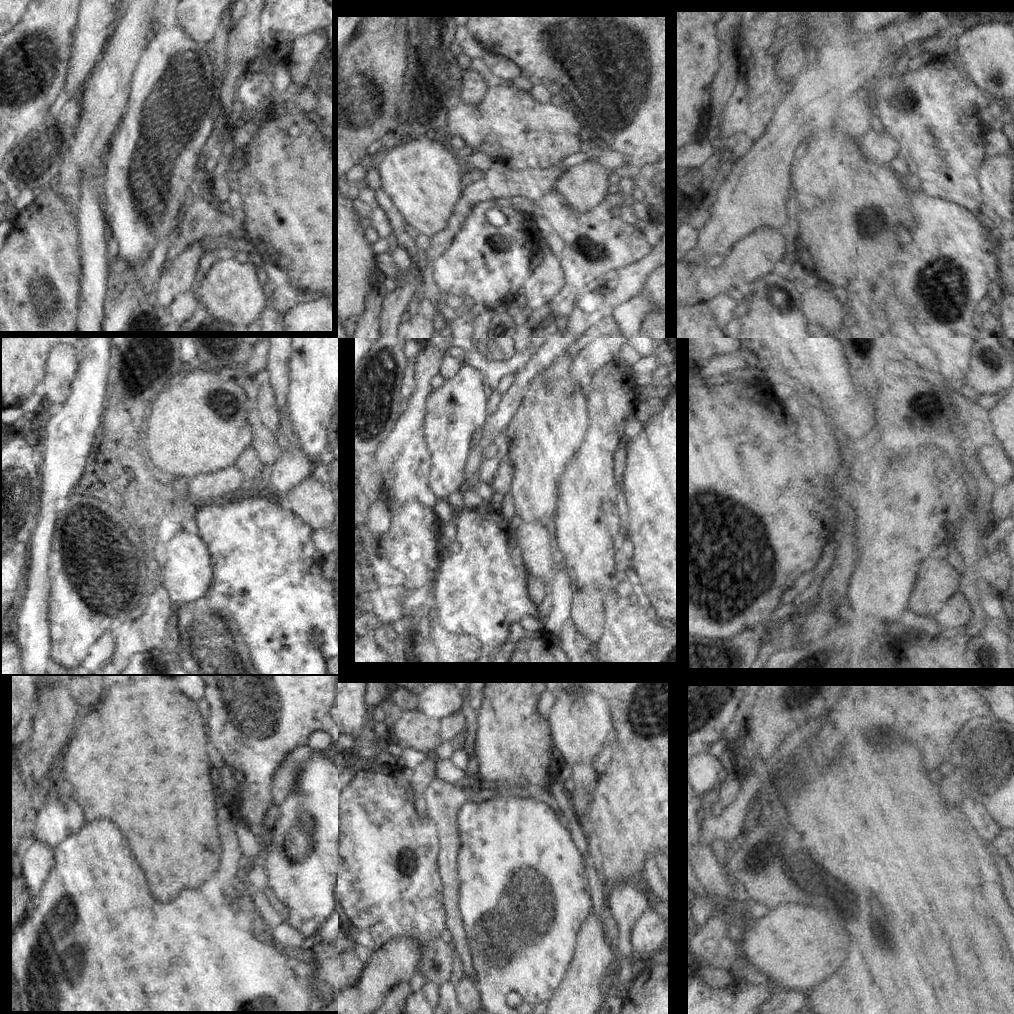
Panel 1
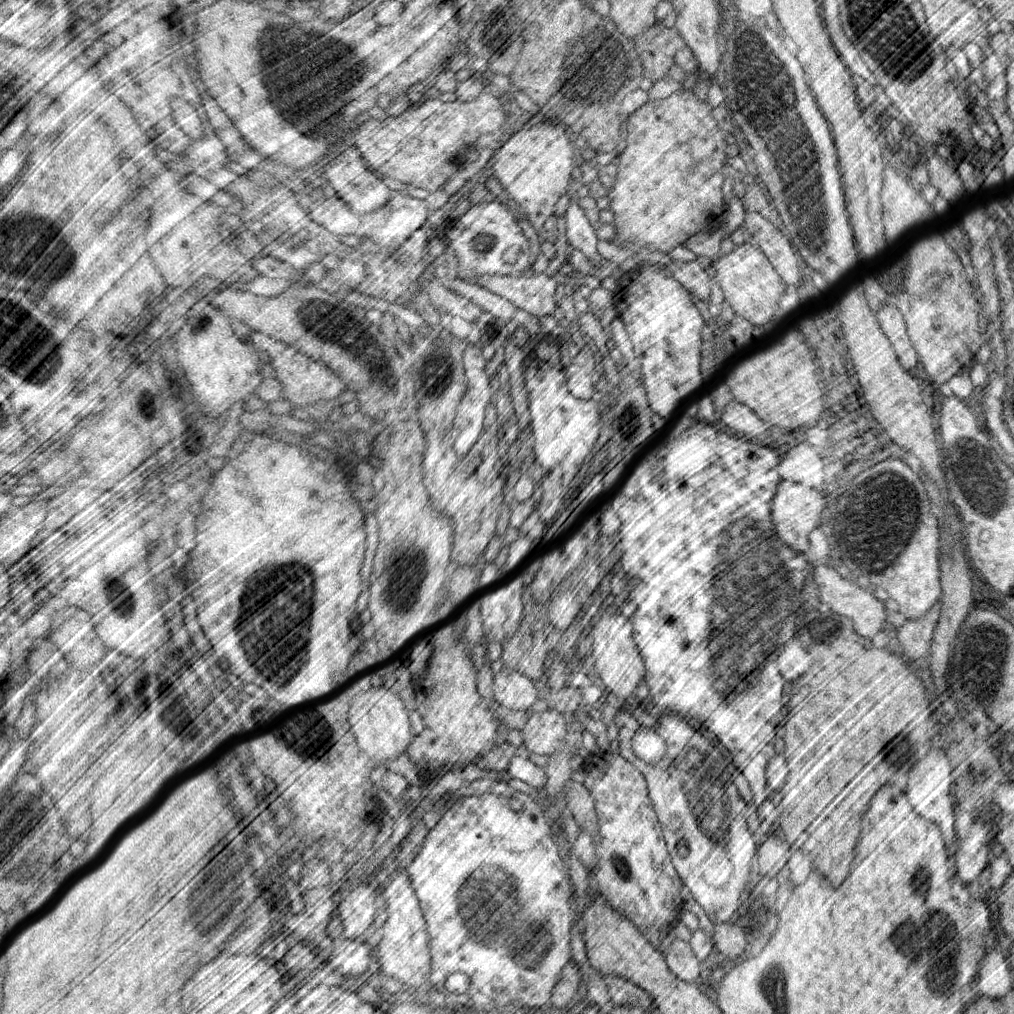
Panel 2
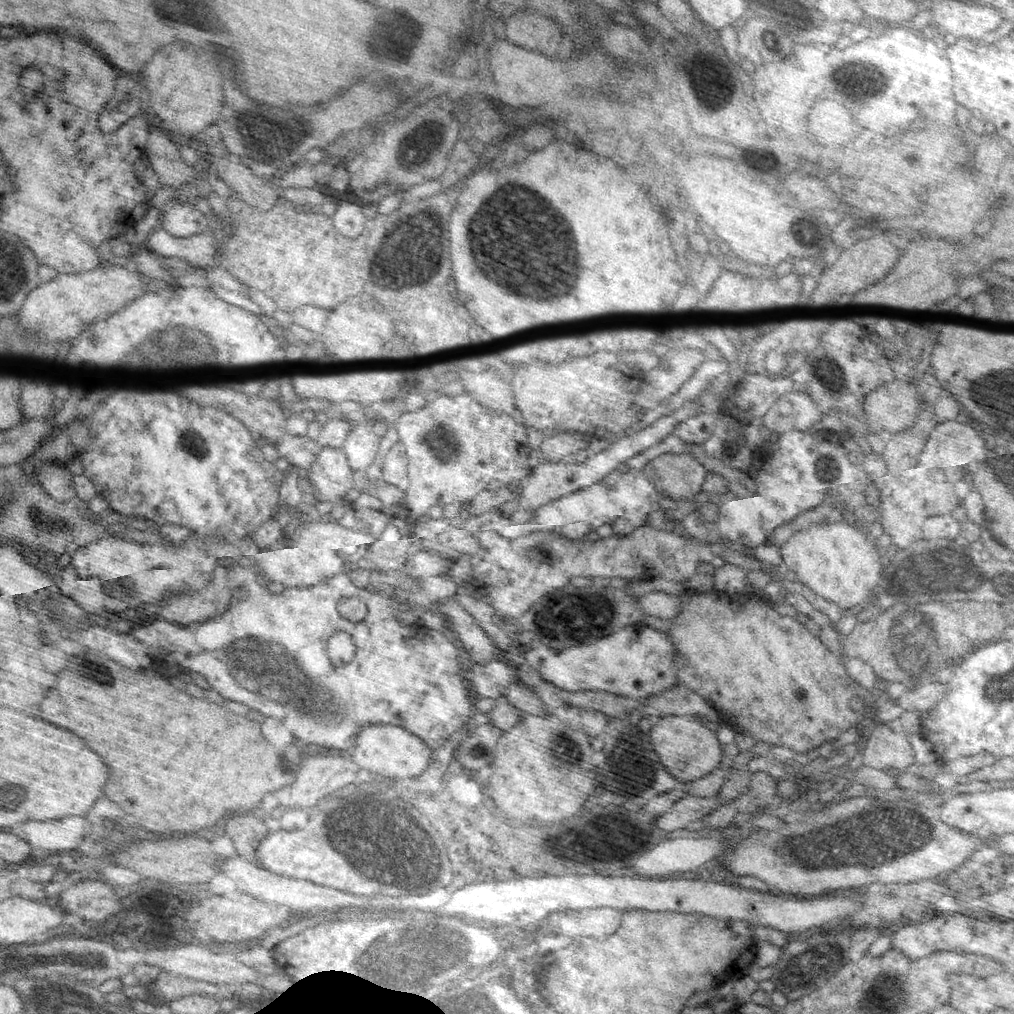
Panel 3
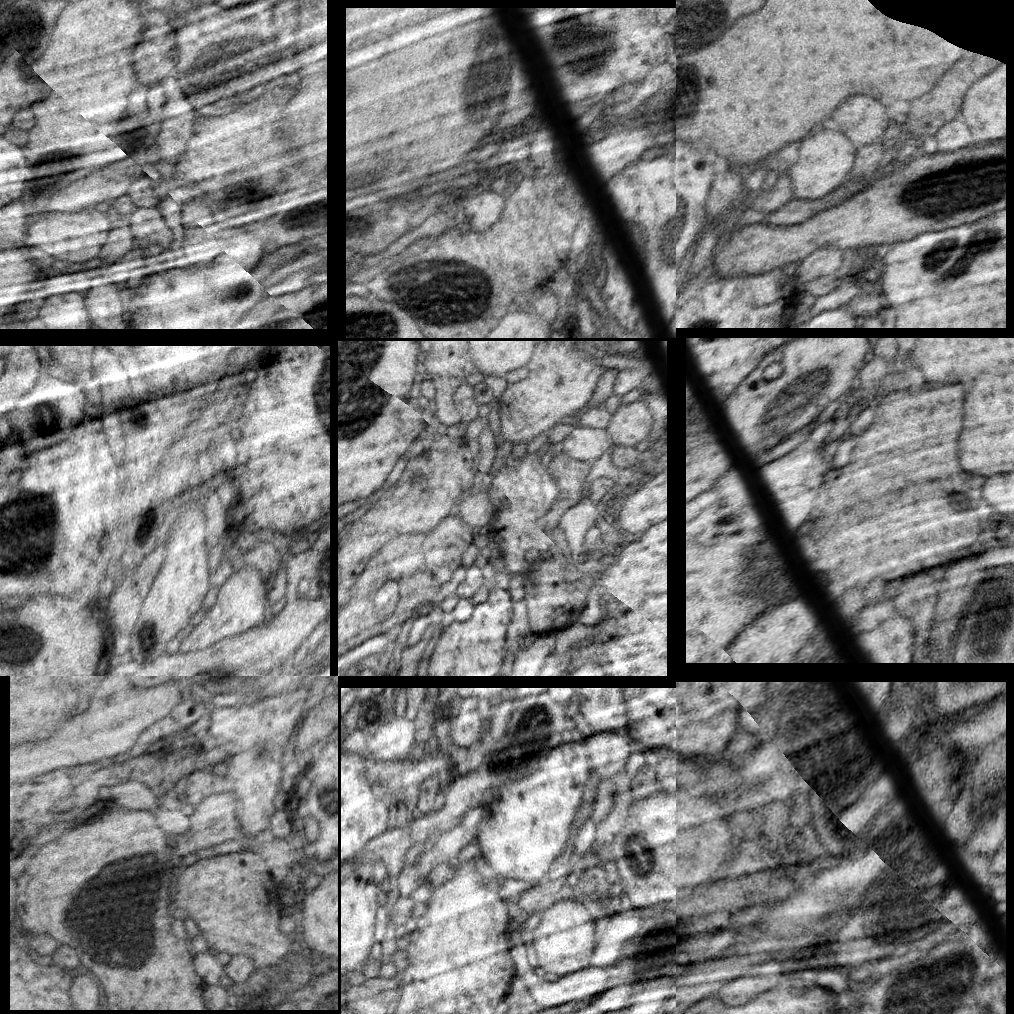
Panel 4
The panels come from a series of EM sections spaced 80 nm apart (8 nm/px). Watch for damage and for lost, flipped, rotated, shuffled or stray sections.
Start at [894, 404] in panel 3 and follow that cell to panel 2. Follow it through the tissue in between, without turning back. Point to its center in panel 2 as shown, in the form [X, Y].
[357, 186]

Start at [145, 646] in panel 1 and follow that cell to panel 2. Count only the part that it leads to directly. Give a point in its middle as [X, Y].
[846, 599]

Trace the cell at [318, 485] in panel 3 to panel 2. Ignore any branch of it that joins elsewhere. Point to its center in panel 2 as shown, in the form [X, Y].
[545, 730]

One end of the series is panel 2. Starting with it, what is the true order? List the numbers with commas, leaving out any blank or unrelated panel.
2, 4, 1, 3

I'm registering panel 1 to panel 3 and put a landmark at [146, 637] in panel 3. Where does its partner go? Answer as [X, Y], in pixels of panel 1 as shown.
[257, 817]

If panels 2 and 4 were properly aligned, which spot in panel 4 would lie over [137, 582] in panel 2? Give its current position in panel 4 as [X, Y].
[234, 311]

